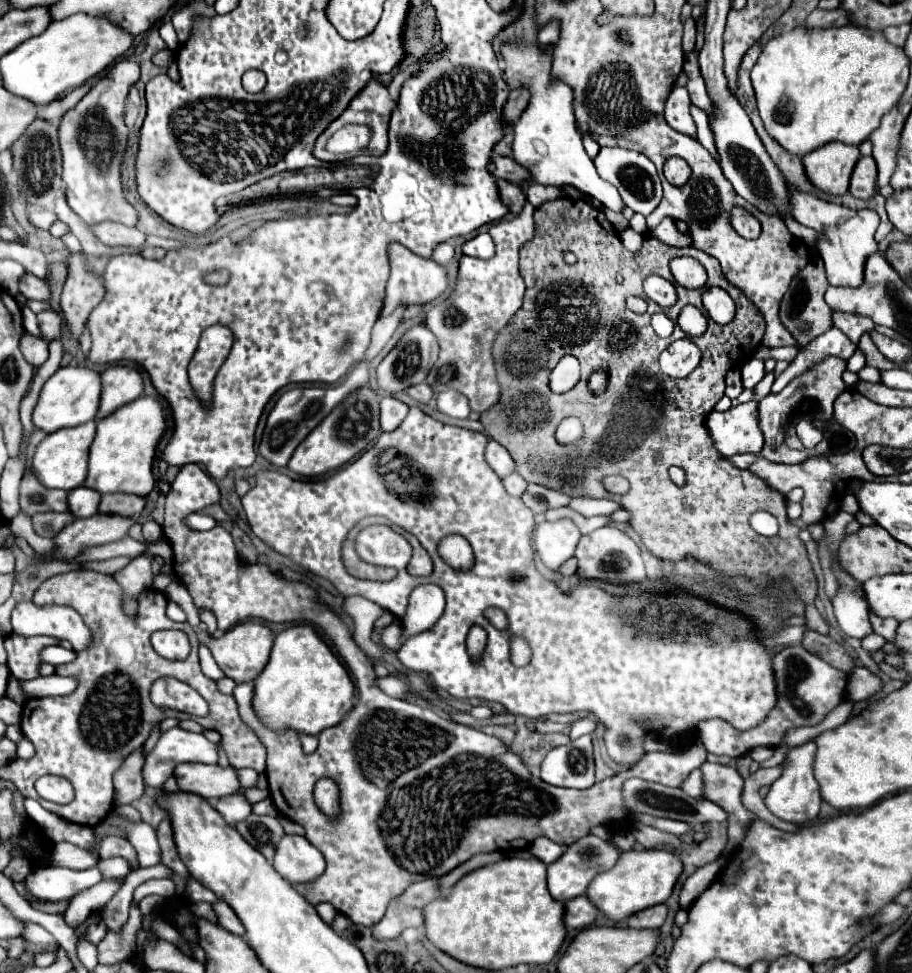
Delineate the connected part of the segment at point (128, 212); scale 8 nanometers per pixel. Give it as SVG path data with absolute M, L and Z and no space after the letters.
M117 62L61 120L59 142L63 152L63 182L67 186L67 202L89 224L99 224L105 220L121 222L125 226L137 224L137 212L125 202L119 182L119 164L127 144L127 126L123 122L125 98L131 84L137 80L137 62Z

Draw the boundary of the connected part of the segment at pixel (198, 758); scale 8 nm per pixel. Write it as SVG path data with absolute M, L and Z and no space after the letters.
M171 728L159 738L151 754L145 758L143 782L149 788L161 790L177 764L181 762L217 764L217 760L219 760L217 744L209 742L203 734Z

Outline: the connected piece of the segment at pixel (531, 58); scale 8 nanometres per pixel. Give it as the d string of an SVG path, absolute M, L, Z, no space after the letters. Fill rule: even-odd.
M503 46L499 58L499 66L505 72L505 80L511 88L529 88L531 100L527 110L521 114L521 118L515 122L513 134L513 158L525 166L531 172L531 182L539 182L545 186L563 186L573 184L587 196L597 198L603 202L603 206L611 208L613 212L623 212L627 206L623 198L619 198L619 192L615 186L599 178L595 172L593 160L587 156L581 134L575 128L573 118L573 92L563 82L551 82L551 56L543 54L539 46ZM515 72L519 72L519 80L513 82Z

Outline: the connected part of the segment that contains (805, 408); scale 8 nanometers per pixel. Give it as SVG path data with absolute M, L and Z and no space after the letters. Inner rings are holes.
M829 356L825 358L821 364L817 364L813 370L805 372L803 376L791 380L779 394L769 394L767 398L763 398L758 405L759 427L763 431L765 437L765 446L759 454L733 454L729 456L729 460L737 466L737 468L749 468L755 460L765 458L769 462L781 462L781 464L799 464L805 462L811 456L825 456L825 454L845 454L849 450L855 448L855 434L849 432L847 428L831 422L831 414L833 414L833 402L839 394L845 392L845 382L841 378L841 374L845 372L845 364L847 360L843 358L835 358ZM799 420L825 420L829 422L827 428L833 428L825 434L827 444L817 444L815 448L807 450L799 436L795 434L795 424Z

